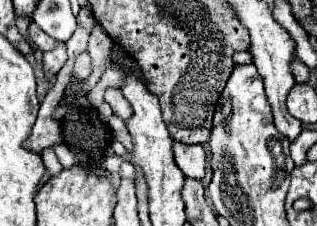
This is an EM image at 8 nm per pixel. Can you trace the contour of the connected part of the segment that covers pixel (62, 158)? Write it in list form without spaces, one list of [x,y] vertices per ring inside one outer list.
[[[56,144],[56,146],[54,146],[54,150],[56,150],[57,159],[64,169],[71,168],[76,164],[76,162],[78,162],[78,160],[76,160],[76,156],[74,156],[68,148],[64,148],[62,144]]]

